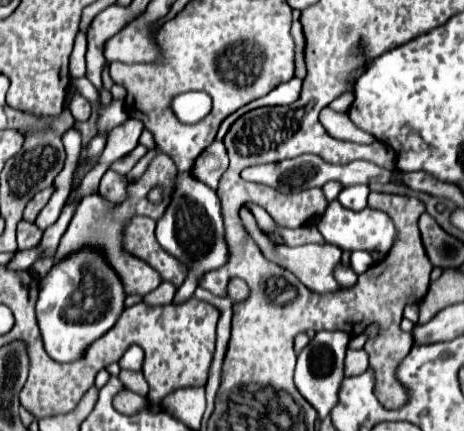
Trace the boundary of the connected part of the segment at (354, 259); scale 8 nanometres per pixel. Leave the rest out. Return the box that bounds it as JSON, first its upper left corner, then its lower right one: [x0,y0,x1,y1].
[350,250,374,274]

